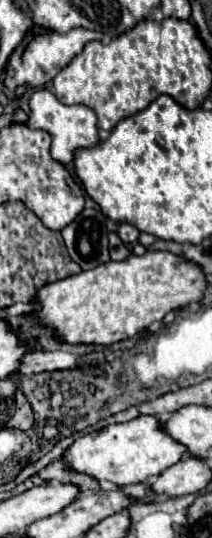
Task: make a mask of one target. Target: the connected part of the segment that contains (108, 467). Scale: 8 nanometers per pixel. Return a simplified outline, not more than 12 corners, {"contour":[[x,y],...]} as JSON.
{"contour":[[138,416],[84,434],[64,454],[116,486],[180,462],[186,446]]}

